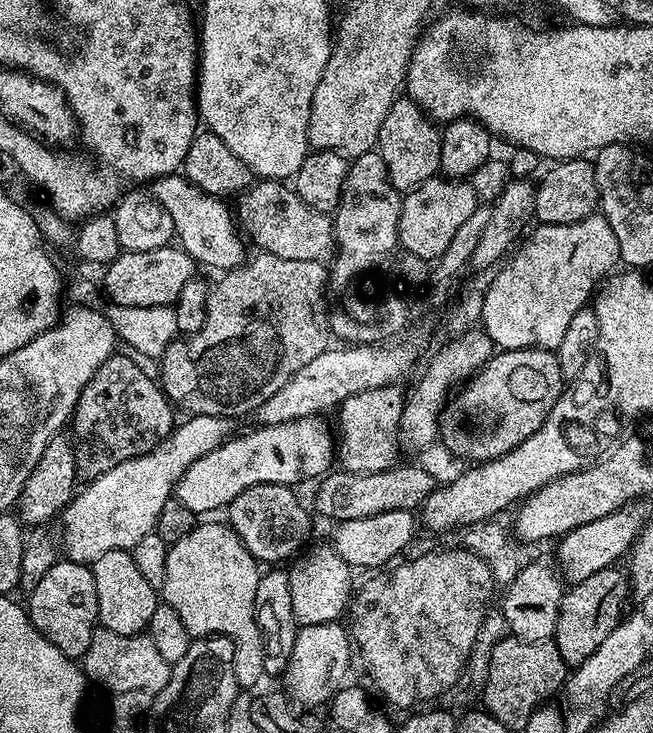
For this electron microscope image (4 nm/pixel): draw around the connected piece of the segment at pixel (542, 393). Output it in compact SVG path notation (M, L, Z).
M547 348L497 351L463 385L464 393L453 395L444 405L438 421L439 443L444 443L454 455L472 460L468 462L496 460L540 429L565 387L555 351Z

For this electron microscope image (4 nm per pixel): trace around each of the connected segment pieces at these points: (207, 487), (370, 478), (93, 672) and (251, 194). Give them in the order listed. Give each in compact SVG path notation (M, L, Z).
M319 414L281 424L265 424L257 427L255 429L257 432L248 432L245 436L237 435L235 438L225 440L223 444L210 450L210 454L198 458L188 467L186 474L182 474L182 478L176 483L174 496L190 511L201 514L201 512L216 512L219 508L220 511L227 509L228 504L234 502L234 498L238 498L238 494L242 494L242 490L250 486L259 484L296 486L299 480L308 480L311 476L323 477L334 464L334 432L333 429L332 432L328 429L324 419L325 417Z
M399 466L387 468L385 472L332 470L317 484L320 485L316 488L316 508L322 515L329 516L332 522L366 518L390 510L416 510L438 488L435 478L426 469Z
M97 627L94 638L90 638L90 648L86 650L86 654L82 658L82 667L85 677L97 680L104 688L109 688L109 693L125 692L126 690L142 690L143 692L157 693L165 686L166 682L170 682L170 674L172 673L172 665L166 662L166 658L162 658L154 646L154 642L150 642L147 634L131 636L130 634L114 634L114 630L106 630Z
M261 179L240 192L238 199L240 201L234 204L234 215L247 239L251 243L253 240L260 252L269 252L278 258L290 258L294 262L324 262L331 252L333 255L336 248L333 217L306 206L306 202L302 202L302 198L287 183Z

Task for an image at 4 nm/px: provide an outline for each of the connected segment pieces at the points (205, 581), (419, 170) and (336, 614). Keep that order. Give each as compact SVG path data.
M221 522L221 524L202 524L197 523L195 527L192 527L189 533L184 537L178 539L178 542L174 542L168 549L168 557L166 558L166 578L164 579L164 586L162 589L163 603L169 604L175 612L178 614L178 618L182 618L182 623L186 626L186 630L194 638L202 636L229 636L233 644L236 645L236 683L241 689L248 690L251 684L256 684L260 680L260 676L265 675L264 670L264 637L260 635L260 627L256 621L256 595L258 594L258 582L262 575L262 568L258 561L251 556L246 550L246 546L243 544L235 532L227 523Z
M397 98L390 106L376 142L382 162L386 162L390 182L397 192L407 194L440 172L440 133L441 129L432 117L421 110L415 100Z
M311 545L299 555L289 567L291 609L294 610L297 623L306 625L322 625L339 621L351 605L354 595L352 584L353 571L351 565L337 554L333 545Z

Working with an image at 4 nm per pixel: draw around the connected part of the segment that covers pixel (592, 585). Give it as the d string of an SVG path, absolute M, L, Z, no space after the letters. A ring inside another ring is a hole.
M613 566L598 570L598 574L590 574L586 582L573 584L565 591L558 610L554 642L569 666L586 662L586 658L590 658L590 654L594 654L594 650L598 650L598 646L610 638L625 615L624 603L630 600L630 580L618 569Z

